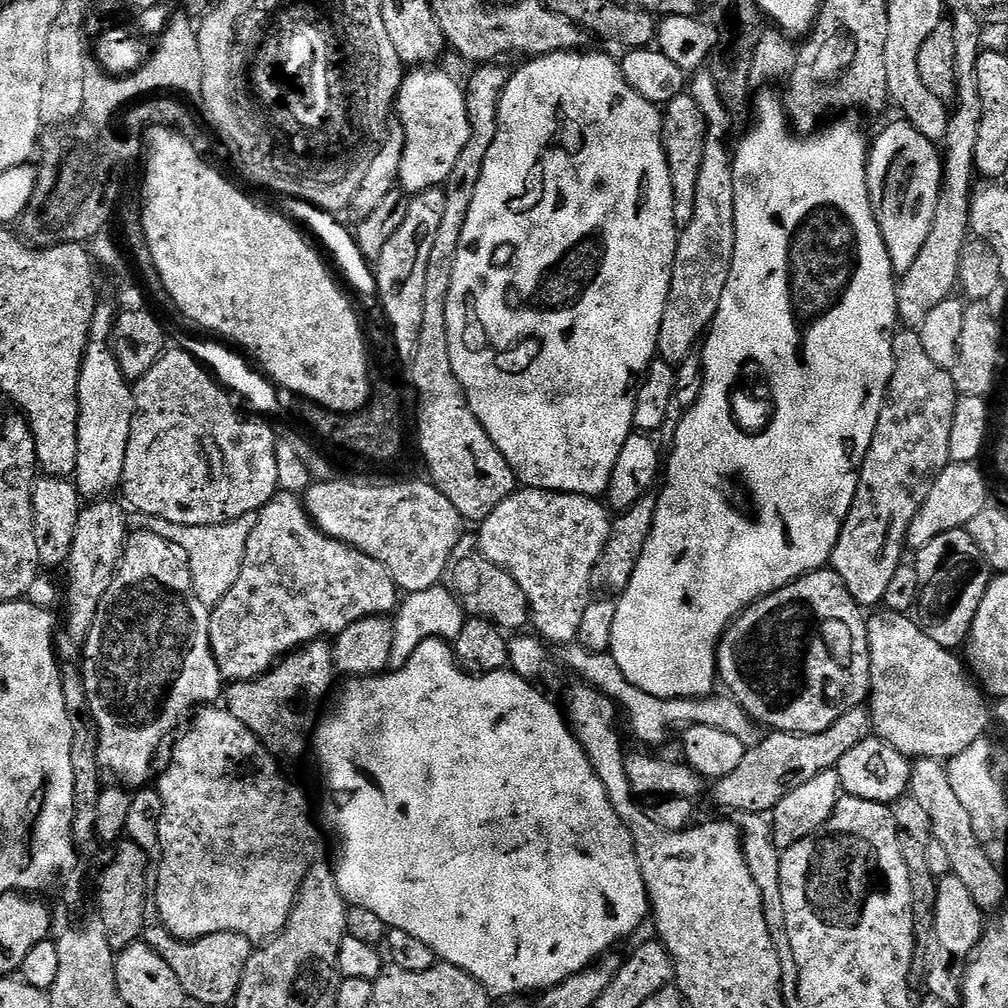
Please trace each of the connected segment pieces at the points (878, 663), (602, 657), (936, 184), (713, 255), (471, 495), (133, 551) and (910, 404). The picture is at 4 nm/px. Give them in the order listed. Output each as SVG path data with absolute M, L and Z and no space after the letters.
M880 610L872 615L867 619L867 640L871 656L868 709L872 716L873 733L912 760L946 762L962 754L987 733L985 730L992 719L990 704L982 688L963 659L951 649L939 646L934 638L927 637L907 613Z
M579 642L563 645L559 652L559 663L561 660L570 671L580 675L577 677L583 683L599 688L619 705L623 715L624 712L628 715L628 724L632 727L633 734L644 744L664 744L675 728L683 730L695 724L714 726L714 730L726 730L726 734L734 734L734 738L738 738L738 742L742 742L745 749L758 746L762 739L762 732L756 721L740 703L732 699L731 695L713 694L694 700L658 698L654 694L646 694L646 690L638 690L638 686L634 686L634 682L630 682L626 674L618 670L618 662L614 662L614 658L608 652L591 652Z
M899 122L884 128L874 140L868 154L868 196L876 208L882 238L890 254L893 270L898 274L914 266L914 258L922 254L922 245L934 226L934 210L938 210L940 185L944 182L944 161L939 147L926 138L913 124Z
M701 70L691 77L690 94L694 102L698 102L698 110L702 110L704 121L708 124L708 137L704 143L702 170L698 174L698 194L694 200L694 218L679 233L676 242L676 261L672 271L672 285L666 302L666 314L662 314L662 326L658 330L659 359L679 366L686 357L697 351L707 331L712 327L712 319L718 314L718 306L722 302L722 290L726 290L726 282L730 278L730 266L734 258L736 245L736 219L734 218L734 174L732 173L733 153L724 145L728 136L730 115L719 98L718 88L711 71Z
M493 62L491 64L482 64L475 69L476 72L469 78L468 84L466 80L466 87L464 88L464 97L466 98L466 114L470 118L470 142L466 142L466 150L462 150L462 158L458 158L454 170L450 170L450 178L442 185L442 191L446 198L446 210L442 214L442 222L438 229L438 234L434 234L434 246L430 249L430 262L426 266L426 294L424 295L424 305L422 306L422 330L418 338L418 350L416 357L410 362L412 368L412 384L416 387L416 396L420 399L420 409L416 412L416 432L420 435L420 452L424 455L424 464L428 467L431 483L436 485L436 489L442 494L446 494L446 498L450 498L450 506L454 506L454 510L458 510L458 514L465 521L476 520L475 522L483 522L487 516L494 514L494 510L498 510L498 506L502 506L502 502L506 502L506 498L510 498L512 493L517 491L518 481L514 470L506 462L506 458L502 454L502 450L498 450L498 446L494 446L494 442L490 438L490 434L486 434L486 430L482 426L482 422L478 422L478 418L474 414L474 410L470 410L466 394L462 390L462 386L458 382L458 374L454 374L454 366L450 362L450 338L446 330L446 302L450 294L450 282L454 278L454 262L458 258L458 242L462 242L462 226L466 226L466 214L470 214L470 202L474 202L474 190L478 190L478 178L482 178L482 166L486 162L486 154L490 154L490 146L494 146L494 134L498 130L498 110L502 102L502 94L508 85L508 78L510 75L509 69L504 69L505 65L500 62Z
M133 531L124 547L114 582L110 582L110 590L106 590L98 606L94 626L82 644L86 698L90 698L90 714L94 714L94 722L98 722L100 735L100 767L105 773L113 772L120 779L117 781L129 790L143 789L153 779L152 763L164 739L171 737L194 710L215 705L225 691L226 684L210 646L211 617L209 608L192 595L186 550L166 538L158 538L153 532Z
M897 331L892 337L892 349L892 381L884 395L884 405L880 411L876 433L870 442L870 450L866 454L864 465L860 467L860 481L856 487L854 502L850 506L850 514L842 526L842 534L834 546L830 561L831 571L840 575L842 582L846 582L846 590L850 590L857 604L865 610L883 605L886 589L894 579L894 570L898 570L905 559L910 522L914 522L914 514L918 514L922 502L926 502L926 494L930 494L934 478L938 478L938 474L942 474L942 470L950 462L950 426L954 426L954 410L958 399L951 371L937 366L927 356L919 331Z

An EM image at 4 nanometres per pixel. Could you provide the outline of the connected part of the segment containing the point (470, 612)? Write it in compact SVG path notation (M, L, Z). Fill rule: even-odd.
M457 555L446 576L447 583L456 599L460 601L460 605L464 607L465 613L472 618L490 620L501 630L527 629L524 627L529 627L530 609L522 586L518 586L518 582L514 582L514 578L509 572L487 560L484 555L475 555Z

